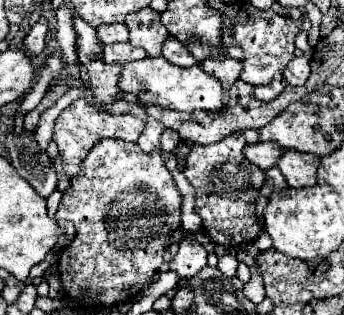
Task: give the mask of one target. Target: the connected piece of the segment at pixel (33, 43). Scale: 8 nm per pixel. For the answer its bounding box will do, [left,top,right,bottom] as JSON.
[25,16,49,54]

